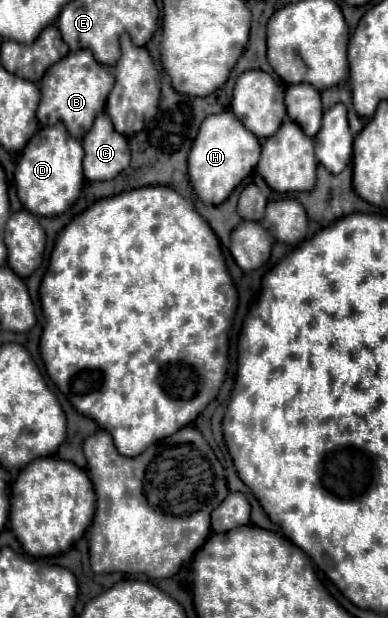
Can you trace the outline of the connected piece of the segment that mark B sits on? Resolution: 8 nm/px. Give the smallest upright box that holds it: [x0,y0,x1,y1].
[37,49,113,139]

